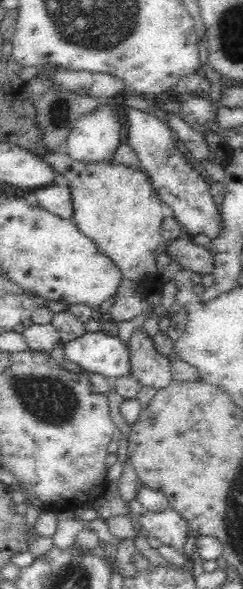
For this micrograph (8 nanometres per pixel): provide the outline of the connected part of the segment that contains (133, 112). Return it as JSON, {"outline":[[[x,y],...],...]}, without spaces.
{"outline":[[[124,106],[123,112],[129,126],[126,143],[139,157],[140,166],[148,174],[161,202],[173,208],[173,217],[183,225],[186,235],[206,234],[211,239],[215,238],[222,219],[211,199],[210,183],[183,159],[181,151],[175,146],[176,135],[171,132],[167,122],[162,116],[131,106]]]}

